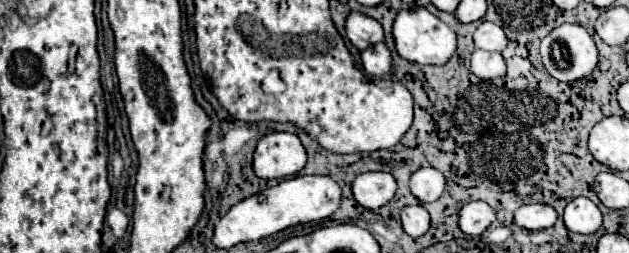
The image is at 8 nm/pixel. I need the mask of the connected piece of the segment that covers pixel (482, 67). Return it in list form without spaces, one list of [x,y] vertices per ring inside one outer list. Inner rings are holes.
[[[475,49],[471,55],[471,71],[479,79],[501,77],[501,73],[505,73],[505,61],[503,61],[501,53],[497,53],[497,51]]]

